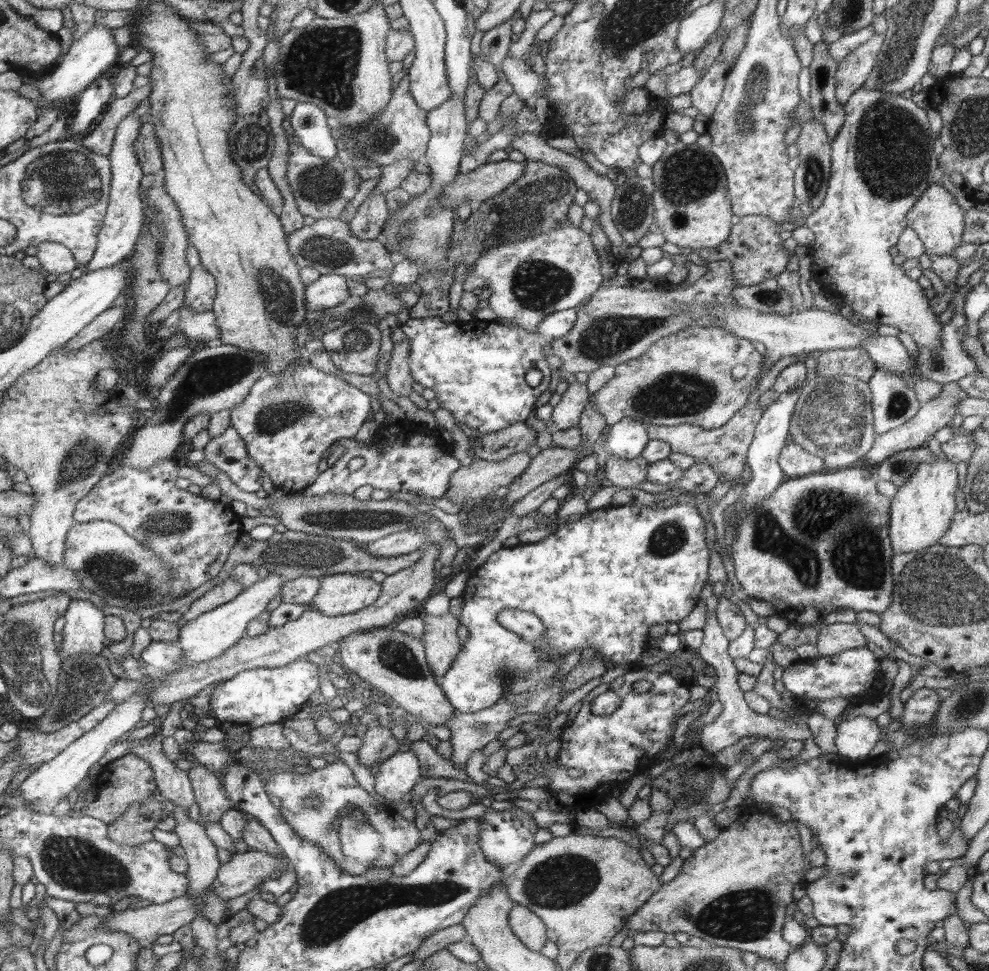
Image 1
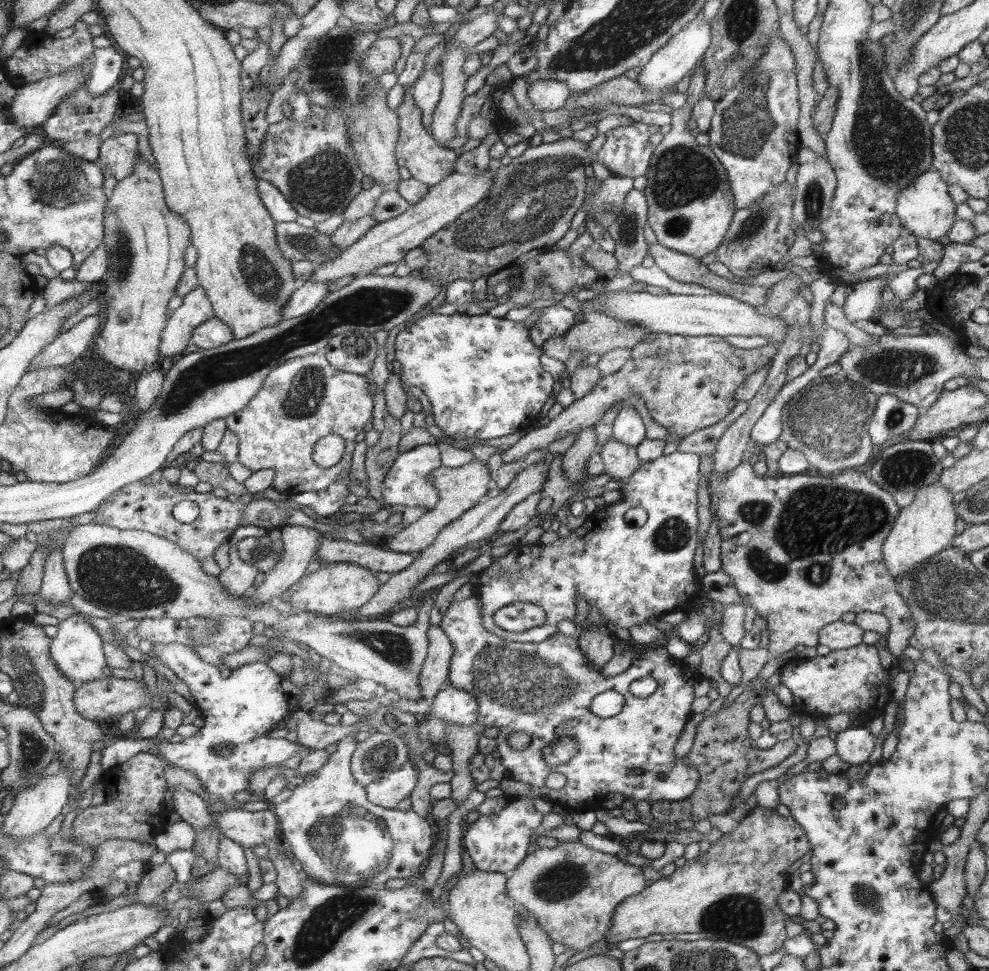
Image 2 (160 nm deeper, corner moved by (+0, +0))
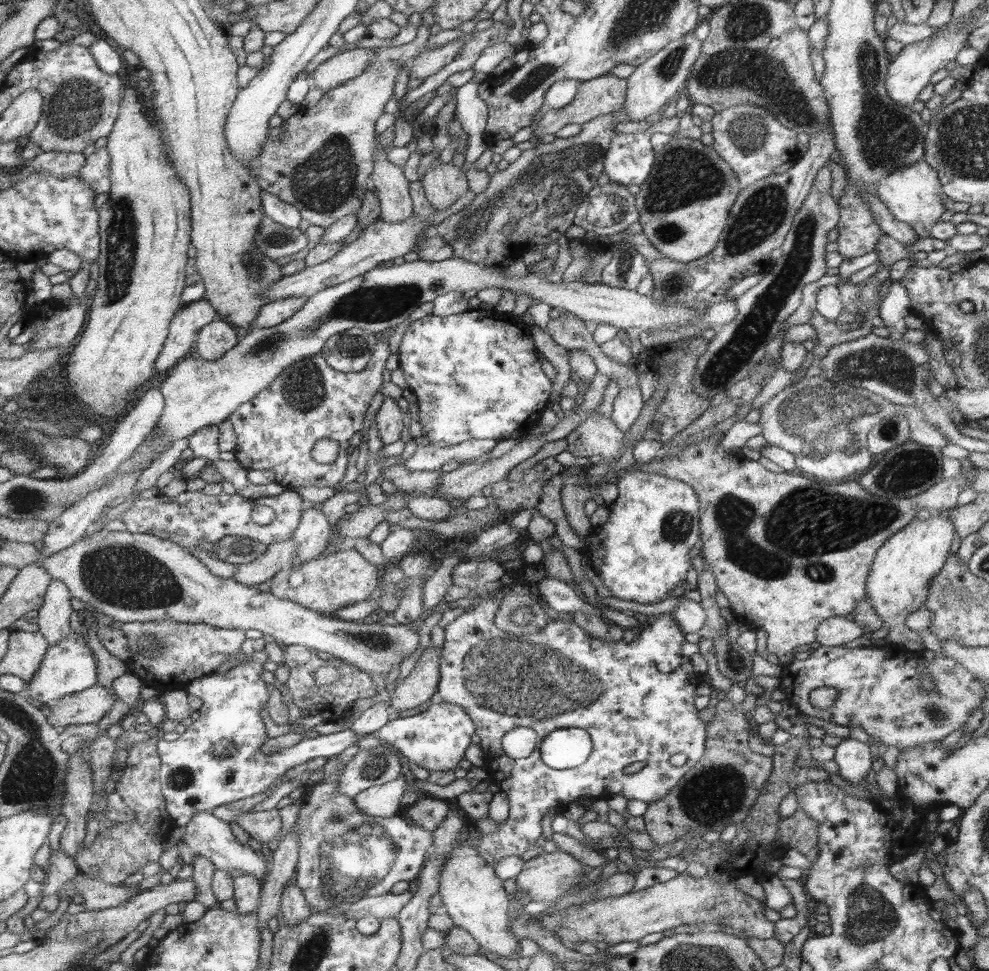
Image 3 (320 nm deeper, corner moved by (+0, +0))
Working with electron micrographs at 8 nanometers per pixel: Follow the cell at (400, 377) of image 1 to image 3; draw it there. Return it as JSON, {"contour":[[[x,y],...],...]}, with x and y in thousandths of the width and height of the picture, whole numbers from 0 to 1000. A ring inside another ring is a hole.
{"contour":[[[389,409],[379,433],[382,449],[388,459],[405,452],[408,443],[408,423],[401,417],[400,411]]]}

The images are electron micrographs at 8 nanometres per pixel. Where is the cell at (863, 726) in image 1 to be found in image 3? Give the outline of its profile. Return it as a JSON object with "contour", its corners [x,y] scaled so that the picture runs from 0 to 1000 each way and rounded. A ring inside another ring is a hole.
{"contour":[[[852,761],[844,769],[843,785],[847,787],[847,798],[861,807],[872,806],[882,793],[884,783],[880,768],[867,761]]]}

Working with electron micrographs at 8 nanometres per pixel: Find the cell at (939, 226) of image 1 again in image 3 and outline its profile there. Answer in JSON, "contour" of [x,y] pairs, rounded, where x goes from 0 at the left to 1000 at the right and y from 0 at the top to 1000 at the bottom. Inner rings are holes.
{"contour":[[[933,163],[921,170],[910,172],[898,178],[889,185],[887,203],[894,208],[906,227],[918,230],[930,229],[940,233],[950,228],[951,220],[956,217],[954,200],[949,181]]]}

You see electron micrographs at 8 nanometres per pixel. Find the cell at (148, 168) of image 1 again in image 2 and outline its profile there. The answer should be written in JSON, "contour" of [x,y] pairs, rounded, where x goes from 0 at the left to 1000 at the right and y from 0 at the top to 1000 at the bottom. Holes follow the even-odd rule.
{"contour":[[[135,137],[110,141],[102,146],[97,167],[105,175],[111,173],[117,185],[123,185],[135,177],[135,170],[140,166],[140,147],[142,140]]]}

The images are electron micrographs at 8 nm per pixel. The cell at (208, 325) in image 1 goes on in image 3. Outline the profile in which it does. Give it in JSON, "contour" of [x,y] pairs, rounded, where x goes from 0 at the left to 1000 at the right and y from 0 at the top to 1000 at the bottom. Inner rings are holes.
{"contour":[[[220,330],[202,340],[196,364],[204,370],[218,372],[240,355],[242,351],[239,338],[231,332]]]}

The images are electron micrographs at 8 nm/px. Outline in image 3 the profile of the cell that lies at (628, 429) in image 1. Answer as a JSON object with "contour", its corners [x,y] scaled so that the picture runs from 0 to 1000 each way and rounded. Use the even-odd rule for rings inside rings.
{"contour":[[[646,400],[627,402],[620,414],[618,432],[632,446],[645,433],[650,422],[651,410]]]}

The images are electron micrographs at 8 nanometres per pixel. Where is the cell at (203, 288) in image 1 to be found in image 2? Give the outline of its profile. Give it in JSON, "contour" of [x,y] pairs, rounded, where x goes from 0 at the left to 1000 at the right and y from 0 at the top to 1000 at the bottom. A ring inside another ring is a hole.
{"contour":[[[200,294],[193,302],[186,305],[186,311],[174,323],[170,337],[165,341],[162,352],[162,366],[176,367],[190,356],[192,346],[200,336],[217,327],[217,319],[209,300]]]}

